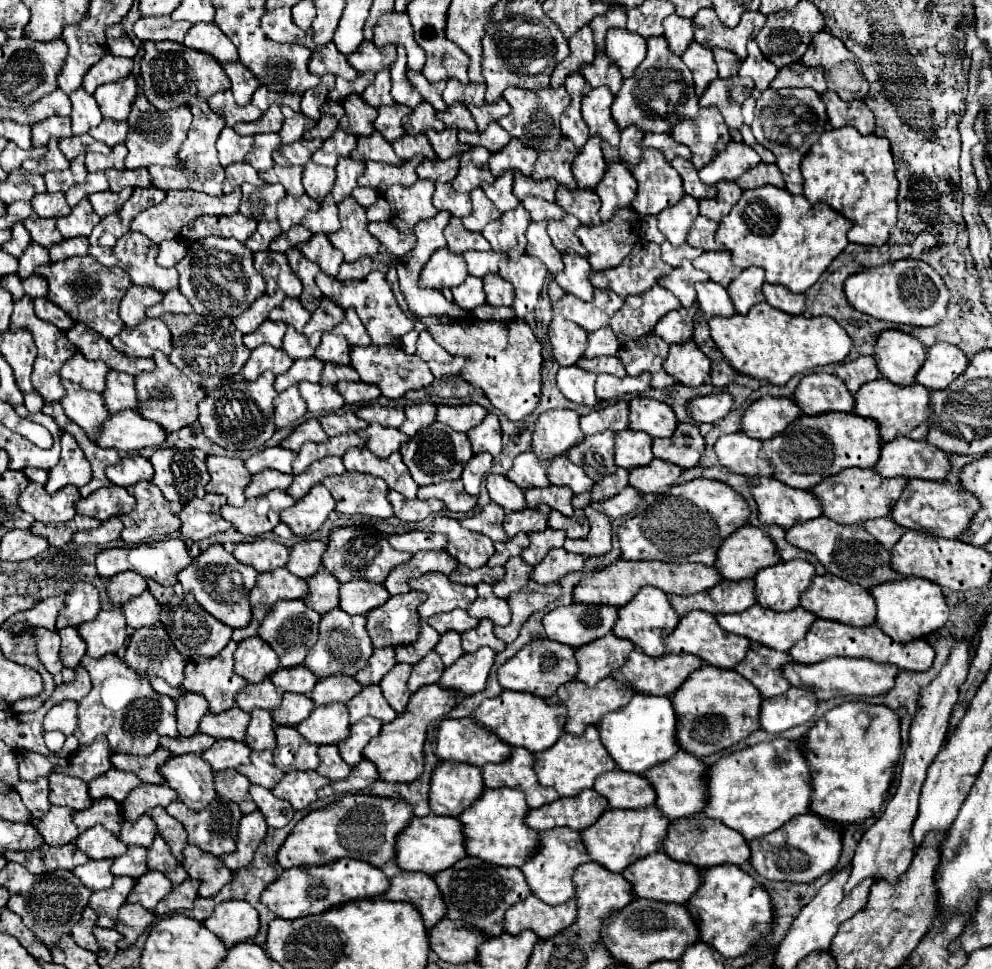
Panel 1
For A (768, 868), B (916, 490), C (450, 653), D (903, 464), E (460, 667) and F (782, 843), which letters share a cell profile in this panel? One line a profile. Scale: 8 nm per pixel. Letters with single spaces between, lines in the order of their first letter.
A F
B
C
D
E

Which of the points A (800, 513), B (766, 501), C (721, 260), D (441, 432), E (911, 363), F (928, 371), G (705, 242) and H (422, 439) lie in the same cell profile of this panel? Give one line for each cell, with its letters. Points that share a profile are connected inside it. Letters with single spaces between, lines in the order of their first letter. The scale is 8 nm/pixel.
A B
C
D H
E
F
G

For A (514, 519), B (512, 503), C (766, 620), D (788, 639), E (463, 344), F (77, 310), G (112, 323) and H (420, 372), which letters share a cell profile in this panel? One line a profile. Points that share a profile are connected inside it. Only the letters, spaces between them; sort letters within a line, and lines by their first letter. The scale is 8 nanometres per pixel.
A
B
C D
E
F G
H

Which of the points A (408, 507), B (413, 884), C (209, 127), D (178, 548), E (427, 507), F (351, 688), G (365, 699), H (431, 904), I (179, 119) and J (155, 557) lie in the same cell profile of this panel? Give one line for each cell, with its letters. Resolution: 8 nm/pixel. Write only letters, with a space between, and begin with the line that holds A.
A E
B H
C
D J
F
G
I

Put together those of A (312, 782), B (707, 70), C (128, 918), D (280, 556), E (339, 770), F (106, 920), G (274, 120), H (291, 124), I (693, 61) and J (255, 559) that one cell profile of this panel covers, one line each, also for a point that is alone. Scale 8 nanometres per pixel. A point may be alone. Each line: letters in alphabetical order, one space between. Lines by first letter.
A
B I
C
D J
E
F
G
H

